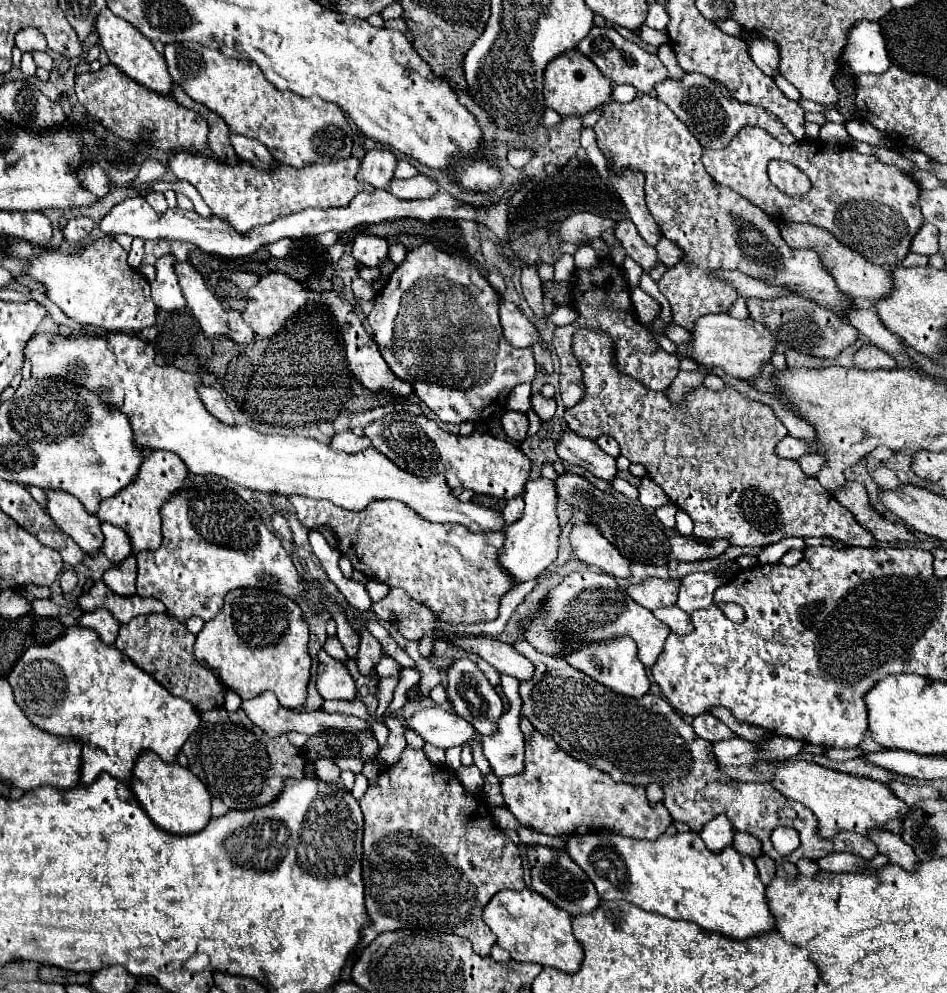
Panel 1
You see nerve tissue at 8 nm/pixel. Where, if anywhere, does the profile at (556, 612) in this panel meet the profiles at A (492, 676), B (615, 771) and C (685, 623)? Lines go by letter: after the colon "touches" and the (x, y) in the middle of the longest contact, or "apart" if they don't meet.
A: apart
B: touches (543, 652)
C: touches (661, 621)

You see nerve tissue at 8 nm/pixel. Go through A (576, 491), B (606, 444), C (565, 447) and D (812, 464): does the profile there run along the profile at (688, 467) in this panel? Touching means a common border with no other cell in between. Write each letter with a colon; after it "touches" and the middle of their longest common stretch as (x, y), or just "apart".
A: touches (711, 540)
B: touches (612, 438)
C: touches (581, 435)
D: touches (803, 470)

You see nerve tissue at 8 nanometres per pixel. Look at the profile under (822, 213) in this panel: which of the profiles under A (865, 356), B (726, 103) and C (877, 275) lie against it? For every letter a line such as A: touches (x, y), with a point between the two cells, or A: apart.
A: apart
B: touches (754, 126)
C: touches (838, 241)

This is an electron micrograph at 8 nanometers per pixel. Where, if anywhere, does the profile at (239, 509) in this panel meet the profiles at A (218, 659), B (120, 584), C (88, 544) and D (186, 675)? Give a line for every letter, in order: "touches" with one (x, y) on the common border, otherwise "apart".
A: touches (256, 588)
B: touches (136, 573)
C: apart
D: touches (174, 617)

